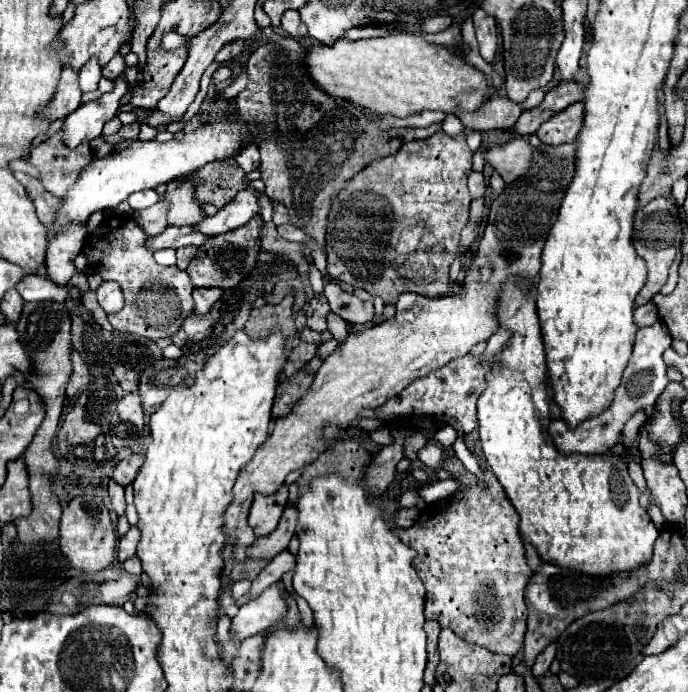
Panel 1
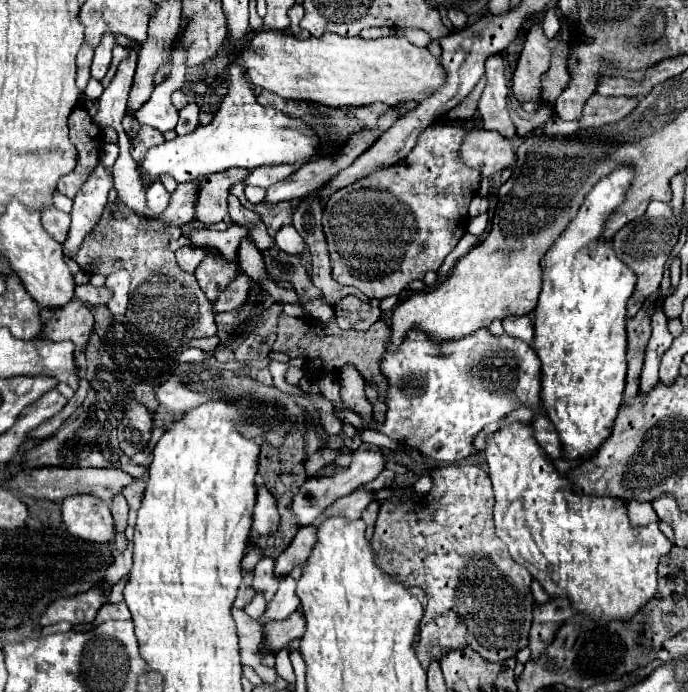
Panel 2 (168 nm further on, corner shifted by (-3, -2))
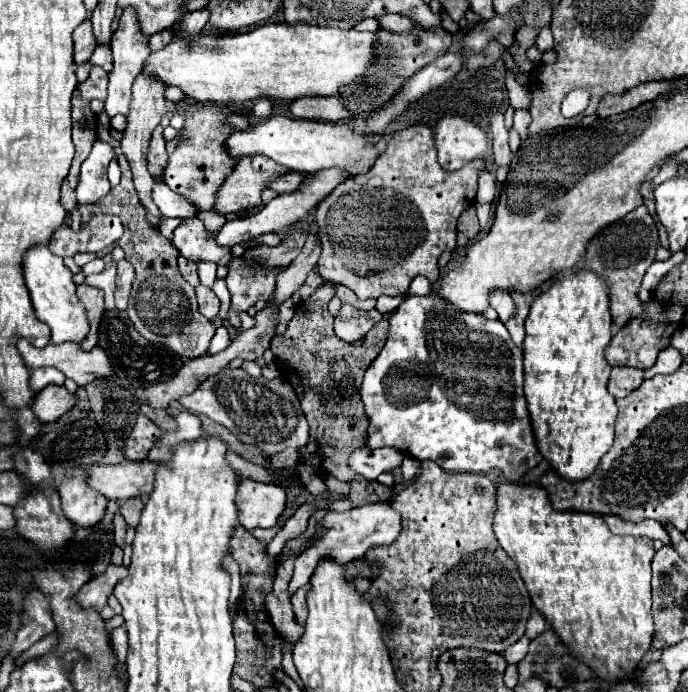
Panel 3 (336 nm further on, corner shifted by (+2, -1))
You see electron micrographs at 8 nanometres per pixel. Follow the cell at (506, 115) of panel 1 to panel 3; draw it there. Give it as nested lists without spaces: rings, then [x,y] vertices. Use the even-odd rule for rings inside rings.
[[[339,97],[295,99],[289,105],[289,113],[297,119],[321,119],[321,121],[343,121],[353,117],[349,109],[345,111],[345,105]]]

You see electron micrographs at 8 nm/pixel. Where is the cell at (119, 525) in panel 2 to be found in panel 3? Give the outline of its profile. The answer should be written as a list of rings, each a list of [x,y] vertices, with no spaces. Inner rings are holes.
[[[115,513],[113,517],[113,535],[115,535],[115,543],[117,545],[125,545],[125,529],[127,529],[127,523],[125,519],[121,517],[121,513]]]

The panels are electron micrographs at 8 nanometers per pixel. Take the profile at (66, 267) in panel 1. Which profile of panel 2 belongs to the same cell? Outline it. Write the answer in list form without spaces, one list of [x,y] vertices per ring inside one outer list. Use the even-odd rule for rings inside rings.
[[[98,162],[94,168],[94,174],[82,184],[74,198],[74,208],[72,208],[72,226],[68,232],[68,240],[64,244],[66,252],[78,250],[86,234],[96,226],[96,222],[102,216],[102,210],[108,202],[108,192],[114,188],[112,182],[112,172]]]

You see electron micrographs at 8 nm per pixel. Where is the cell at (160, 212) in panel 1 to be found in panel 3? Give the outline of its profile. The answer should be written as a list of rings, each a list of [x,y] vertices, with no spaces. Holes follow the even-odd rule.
[[[197,103],[189,107],[185,111],[185,129],[181,131],[185,141],[175,149],[165,167],[163,181],[171,187],[171,191],[189,199],[199,211],[209,211],[213,207],[217,187],[221,187],[225,175],[229,175],[235,163],[235,159],[229,159],[229,155],[221,151],[221,139],[229,135],[229,127],[223,123],[223,115],[229,111],[229,107],[213,103]]]

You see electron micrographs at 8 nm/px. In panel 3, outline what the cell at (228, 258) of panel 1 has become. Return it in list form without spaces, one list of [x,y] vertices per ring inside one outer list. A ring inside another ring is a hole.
[[[199,283],[199,285],[195,287],[195,291],[197,291],[197,301],[199,301],[199,311],[201,311],[207,319],[217,317],[217,313],[219,313],[219,299],[217,299],[217,295],[213,293],[213,289]]]

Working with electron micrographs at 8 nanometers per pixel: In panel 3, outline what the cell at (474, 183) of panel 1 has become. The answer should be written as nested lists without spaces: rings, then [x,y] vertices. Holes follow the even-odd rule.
[[[475,205],[467,207],[467,209],[461,213],[459,231],[465,233],[469,239],[475,239],[475,237],[479,235],[479,221],[477,221],[477,213],[475,213]]]

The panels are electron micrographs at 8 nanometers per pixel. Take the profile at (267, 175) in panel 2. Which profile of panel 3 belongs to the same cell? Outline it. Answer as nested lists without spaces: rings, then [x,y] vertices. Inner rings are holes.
[[[289,171],[289,173],[279,175],[279,177],[275,177],[273,181],[269,181],[269,183],[267,183],[267,189],[273,189],[273,191],[277,191],[277,193],[283,193],[283,191],[295,191],[295,189],[301,185],[303,177],[305,177],[303,173]]]

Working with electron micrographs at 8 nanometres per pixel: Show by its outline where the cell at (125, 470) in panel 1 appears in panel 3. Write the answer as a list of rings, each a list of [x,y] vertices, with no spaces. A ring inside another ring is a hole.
[[[131,497],[131,499],[127,499],[127,501],[123,501],[123,503],[119,505],[119,511],[121,511],[123,519],[125,519],[131,527],[137,527],[137,523],[139,523],[139,513],[141,513],[143,505],[145,505],[145,503],[143,503],[141,497]]]

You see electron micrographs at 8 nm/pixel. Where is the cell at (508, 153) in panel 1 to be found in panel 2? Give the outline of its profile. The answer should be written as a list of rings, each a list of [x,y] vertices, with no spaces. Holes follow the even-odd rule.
[[[476,128],[466,134],[466,140],[462,140],[460,156],[468,168],[478,170],[482,176],[492,176],[496,172],[512,168],[516,160],[508,138],[500,136],[498,132]]]

